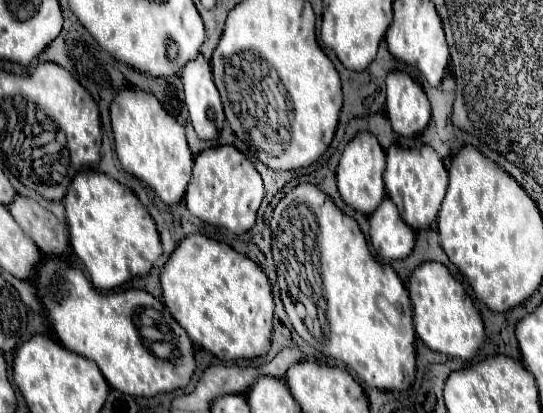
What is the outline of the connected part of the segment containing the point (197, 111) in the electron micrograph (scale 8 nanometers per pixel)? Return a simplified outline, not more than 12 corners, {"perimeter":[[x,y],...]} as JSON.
{"perimeter":[[209,62],[181,70],[195,134],[215,140],[225,114]]}

